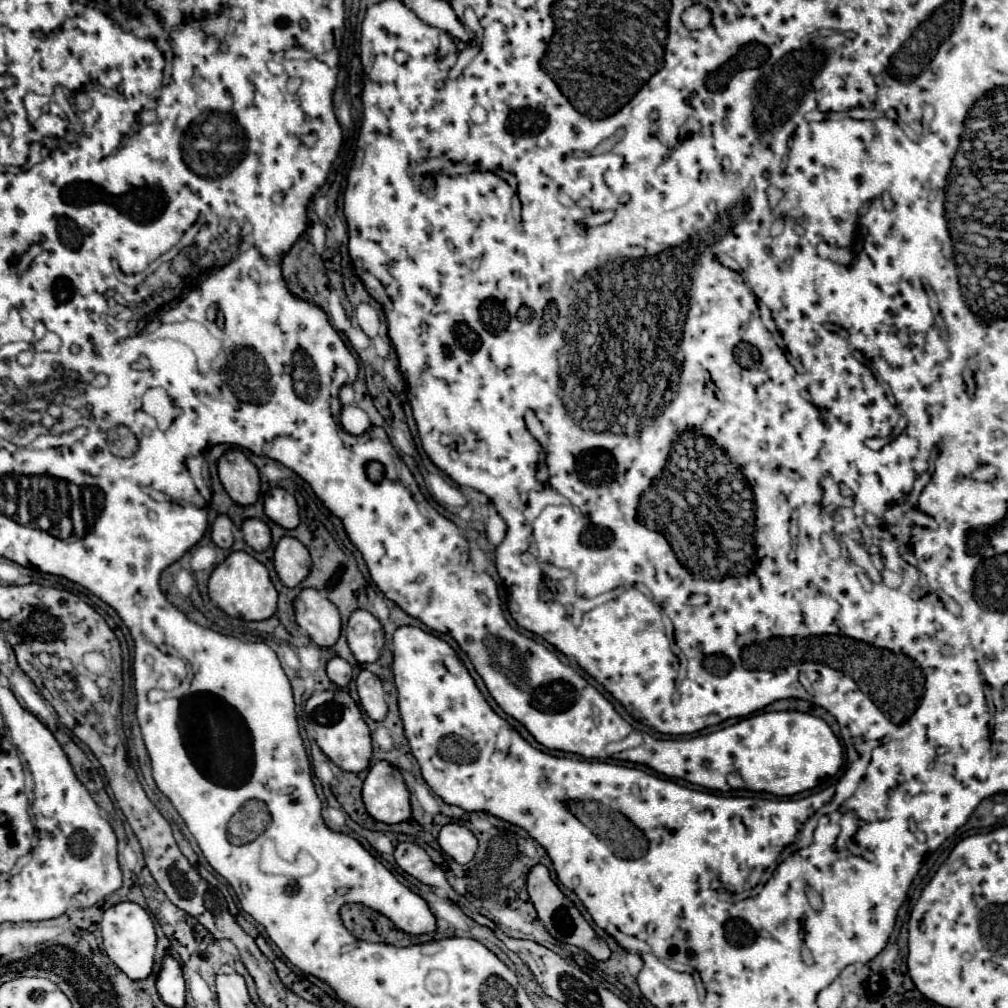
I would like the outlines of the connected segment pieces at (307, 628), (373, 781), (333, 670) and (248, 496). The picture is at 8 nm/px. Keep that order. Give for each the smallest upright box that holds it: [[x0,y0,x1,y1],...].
[[293,588,341,648],[363,762,411,824],[327,658,351,688],[219,449,259,506]]

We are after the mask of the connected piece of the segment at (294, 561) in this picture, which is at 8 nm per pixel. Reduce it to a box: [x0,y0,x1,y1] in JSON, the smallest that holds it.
[273,538,311,588]

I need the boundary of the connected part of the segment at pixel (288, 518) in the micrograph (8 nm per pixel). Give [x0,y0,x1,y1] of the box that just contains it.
[265,488,299,528]

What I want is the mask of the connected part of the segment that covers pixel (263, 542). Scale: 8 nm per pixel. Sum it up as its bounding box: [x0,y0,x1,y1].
[241,518,271,552]

